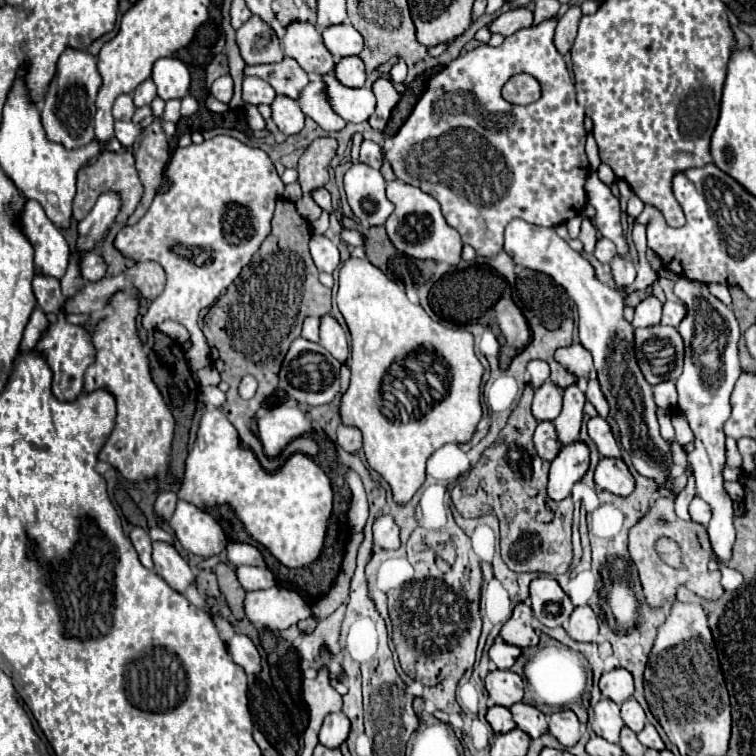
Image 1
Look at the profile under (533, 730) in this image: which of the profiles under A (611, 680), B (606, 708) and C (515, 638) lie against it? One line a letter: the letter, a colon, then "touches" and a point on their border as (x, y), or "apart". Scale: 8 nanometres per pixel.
A: apart
B: apart
C: apart

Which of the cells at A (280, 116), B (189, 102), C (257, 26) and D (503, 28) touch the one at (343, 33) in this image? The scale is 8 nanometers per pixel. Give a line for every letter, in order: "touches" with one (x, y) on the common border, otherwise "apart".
A: apart
B: apart
C: apart
D: apart

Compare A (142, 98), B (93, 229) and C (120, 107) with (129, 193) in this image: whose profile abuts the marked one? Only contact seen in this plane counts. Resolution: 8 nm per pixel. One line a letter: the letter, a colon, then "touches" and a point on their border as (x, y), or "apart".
A: apart
B: touches (98, 198)
C: apart

